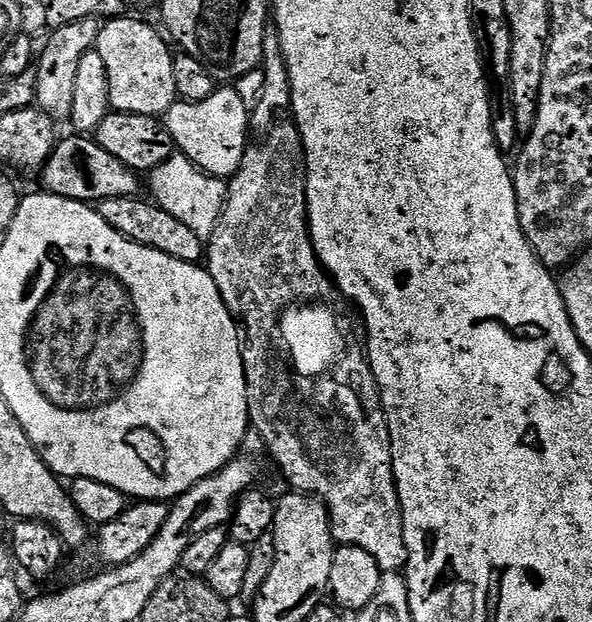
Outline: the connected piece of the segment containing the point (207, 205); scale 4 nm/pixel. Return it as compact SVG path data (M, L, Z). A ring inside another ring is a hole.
M178 152L172 154L165 164L161 164L155 170L150 171L151 194L155 205L160 206L169 216L177 216L188 228L193 228L197 236L205 240L210 239L211 234L217 228L223 206L227 203L227 182L222 178L214 178L205 173L193 160L189 160Z

